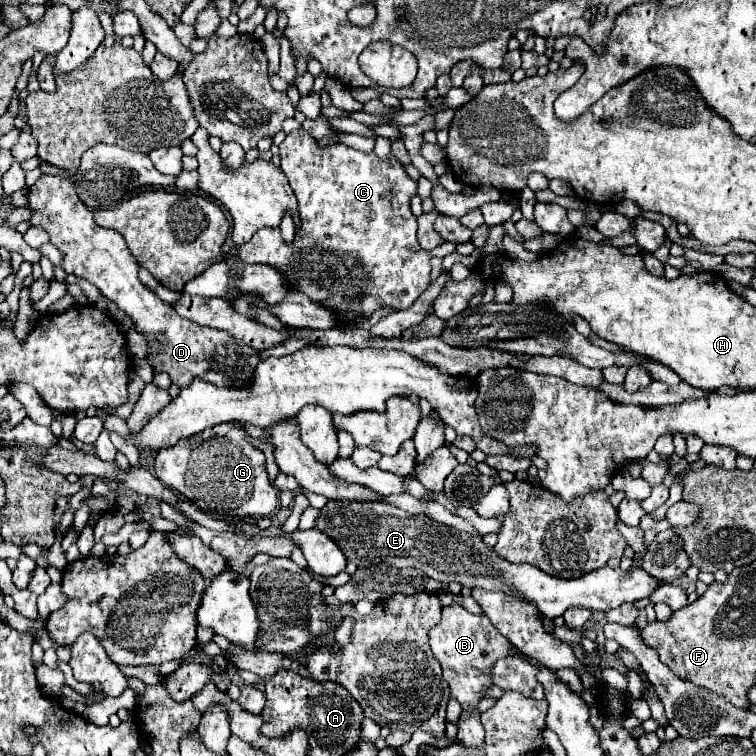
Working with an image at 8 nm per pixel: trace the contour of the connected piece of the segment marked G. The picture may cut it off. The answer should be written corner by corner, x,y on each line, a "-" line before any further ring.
241,422
217,424
211,430
180,440
155,456
155,476
169,488
175,488
203,512
221,518
257,518
271,516
279,504
277,488
269,482
265,470
265,454
247,440

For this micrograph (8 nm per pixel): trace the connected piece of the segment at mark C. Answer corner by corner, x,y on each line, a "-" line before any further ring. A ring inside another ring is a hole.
305,130
287,134
279,144
279,156
281,170
299,200
301,232
295,236
293,244
285,244
279,228
259,230
241,246
241,260
245,264
273,264
283,268
283,272
293,278
297,288
309,298
325,306
333,306
349,320
357,318
357,314
371,314
377,306
397,306
397,310
409,308
429,286
429,262
437,252
423,250
417,242
417,216
409,208
411,196
417,194
417,182
405,174
403,164
393,156
379,160
373,152
363,154
345,144
319,146

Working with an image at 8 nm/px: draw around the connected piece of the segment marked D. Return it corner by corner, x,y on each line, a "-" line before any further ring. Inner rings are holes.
43,174
29,188
29,206
35,210
33,220
45,226
51,236
51,244
63,252
63,270
97,286
103,296
113,300
119,310
131,316
139,332
143,332
149,340
161,342
161,350
149,358
155,372
167,372
173,384
181,388
185,388
197,376
217,386
237,386
249,382
253,376
253,366
259,362
257,350
231,334
225,334
223,330
181,318
173,306
165,304
153,290
143,286
137,278
137,260
129,254
121,234
93,222
93,214
79,200
69,178

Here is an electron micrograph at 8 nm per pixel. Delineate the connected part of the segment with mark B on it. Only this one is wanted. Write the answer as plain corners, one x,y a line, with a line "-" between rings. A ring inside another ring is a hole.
453,604
445,608
445,622
429,630
431,650
439,658
443,668
443,678
449,684
451,694
461,702
463,708
477,708
477,702
483,698
483,688
489,682
489,666
497,662
497,658
509,656
513,646
507,638
485,618
485,614
471,614
461,604

